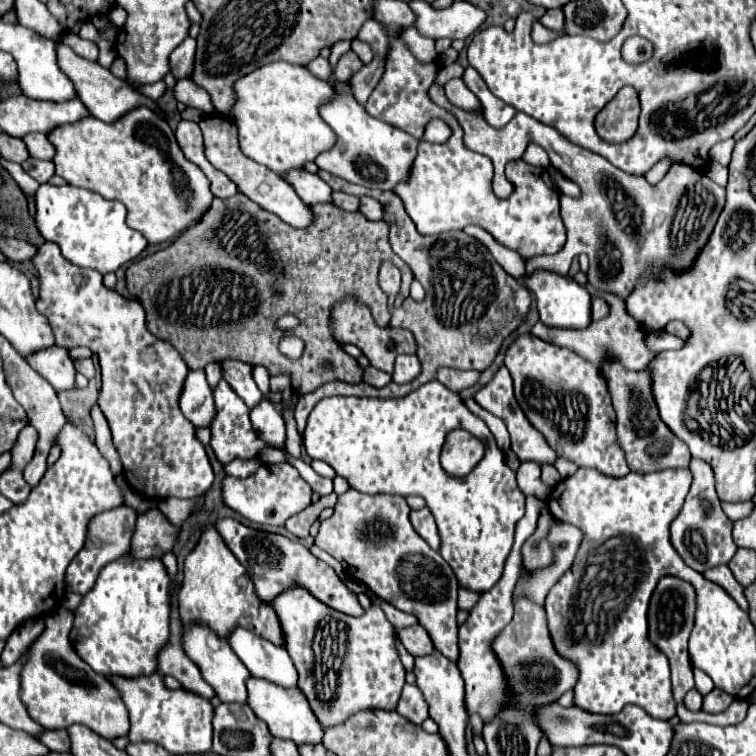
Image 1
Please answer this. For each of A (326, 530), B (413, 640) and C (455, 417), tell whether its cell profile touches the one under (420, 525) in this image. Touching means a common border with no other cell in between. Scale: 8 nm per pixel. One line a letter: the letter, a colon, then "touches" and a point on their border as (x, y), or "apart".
A: touches (419, 534)
B: apart
C: touches (436, 525)

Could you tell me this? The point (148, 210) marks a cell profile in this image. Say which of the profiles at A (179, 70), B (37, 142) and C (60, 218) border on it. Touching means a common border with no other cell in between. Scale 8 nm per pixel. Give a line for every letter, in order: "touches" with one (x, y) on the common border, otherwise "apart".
A: apart
B: touches (53, 145)
C: touches (112, 200)

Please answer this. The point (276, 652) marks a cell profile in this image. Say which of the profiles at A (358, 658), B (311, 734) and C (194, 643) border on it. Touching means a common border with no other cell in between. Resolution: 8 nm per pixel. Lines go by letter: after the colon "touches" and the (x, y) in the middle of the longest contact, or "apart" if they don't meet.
A: touches (293, 665)
B: touches (273, 683)
C: touches (239, 658)

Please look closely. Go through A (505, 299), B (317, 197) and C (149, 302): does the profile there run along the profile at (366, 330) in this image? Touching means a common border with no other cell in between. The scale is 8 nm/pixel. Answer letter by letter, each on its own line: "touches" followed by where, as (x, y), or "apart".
A: touches (411, 333)
B: apart
C: touches (361, 303)

